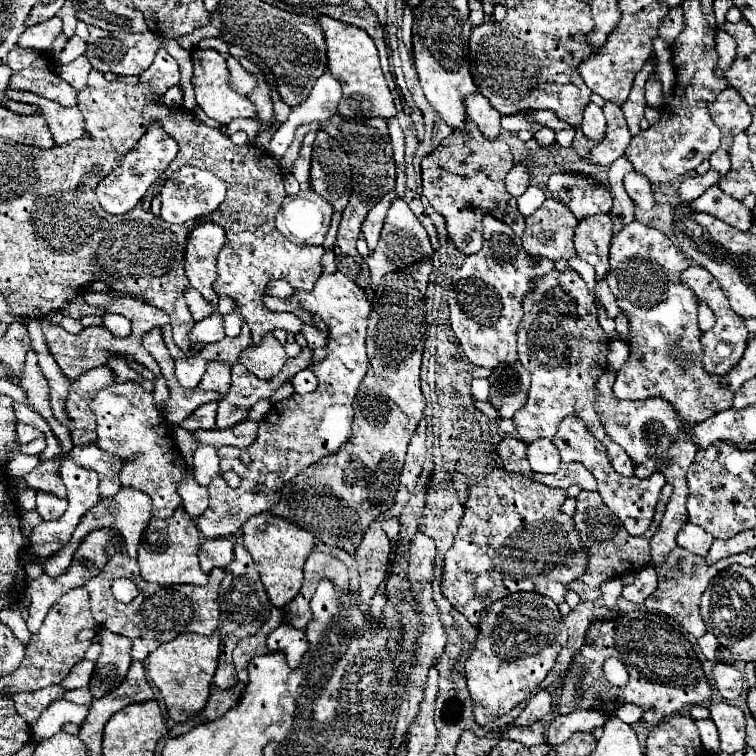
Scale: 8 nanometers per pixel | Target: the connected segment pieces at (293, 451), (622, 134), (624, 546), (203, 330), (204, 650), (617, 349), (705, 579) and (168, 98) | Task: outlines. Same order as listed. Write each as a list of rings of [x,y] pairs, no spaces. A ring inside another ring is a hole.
[[[336,272],[336,274],[322,274],[310,292],[294,290],[290,300],[296,300],[302,310],[320,316],[328,324],[328,346],[330,346],[330,352],[328,352],[328,356],[322,362],[312,364],[314,366],[314,374],[320,378],[320,386],[312,394],[292,394],[290,398],[274,404],[272,412],[260,422],[260,432],[258,432],[256,442],[250,444],[246,450],[240,450],[236,446],[222,446],[222,448],[218,448],[220,474],[216,478],[212,478],[212,482],[208,486],[210,506],[206,508],[206,512],[202,516],[196,518],[198,530],[206,538],[224,538],[224,536],[236,534],[246,524],[246,520],[250,516],[270,510],[280,500],[280,490],[284,488],[284,484],[288,484],[294,476],[298,476],[310,464],[318,462],[320,458],[324,458],[328,454],[334,454],[350,438],[350,430],[352,430],[350,428],[352,426],[352,402],[354,402],[354,396],[356,396],[356,392],[360,388],[362,378],[366,376],[366,368],[368,368],[364,338],[366,338],[366,330],[368,330],[370,304],[366,300],[366,294],[350,278],[346,278],[344,274]],[[242,452],[246,452],[250,456],[250,460],[252,460],[250,464],[242,462],[242,458],[240,458]],[[228,470],[236,472],[242,478],[238,488],[230,488],[228,482],[224,480],[222,474],[228,472]]]
[[[606,102],[604,116],[606,116],[606,134],[586,156],[590,164],[600,168],[608,168],[616,158],[624,156],[624,150],[632,140],[626,116],[620,106],[614,106],[614,102]]]
[[[669,484],[662,488],[652,526],[642,536],[632,536],[632,534],[628,534],[626,528],[606,528],[606,504],[602,502],[602,498],[576,498],[574,522],[576,522],[576,528],[580,532],[580,538],[582,538],[584,546],[590,550],[590,562],[588,562],[586,572],[578,580],[570,582],[568,588],[578,592],[578,596],[582,600],[598,600],[600,598],[600,584],[606,578],[614,578],[614,576],[622,576],[622,574],[636,574],[638,570],[648,566],[652,562],[650,540],[660,526],[666,504],[672,492],[673,488]]]
[[[214,312],[210,316],[206,316],[204,320],[196,322],[196,326],[190,332],[190,340],[194,344],[210,344],[210,342],[218,342],[222,340],[224,334],[224,324],[222,324],[222,314]]]
[[[216,630],[210,636],[180,634],[178,638],[164,642],[154,652],[150,652],[146,666],[148,676],[154,682],[154,686],[162,692],[168,716],[174,722],[186,722],[204,708],[218,664],[218,646],[220,646],[220,634]]]
[[[612,340],[608,344],[608,370],[618,372],[626,364],[626,358],[630,358],[630,346],[628,346],[628,342]]]
[[[676,546],[672,550],[672,554],[666,556],[666,562],[656,566],[656,574],[658,574],[658,586],[654,590],[654,594],[650,594],[650,598],[646,598],[644,606],[648,610],[658,610],[664,612],[672,618],[676,618],[682,626],[686,626],[686,630],[695,638],[700,638],[702,634],[706,634],[706,626],[700,618],[700,603],[703,592],[710,584],[710,580],[718,574],[717,568],[708,565],[701,556],[694,556],[690,552],[684,552],[680,546]]]
[[[176,85],[168,89],[161,101],[166,106],[178,106],[180,108],[183,105],[183,92],[180,86]]]

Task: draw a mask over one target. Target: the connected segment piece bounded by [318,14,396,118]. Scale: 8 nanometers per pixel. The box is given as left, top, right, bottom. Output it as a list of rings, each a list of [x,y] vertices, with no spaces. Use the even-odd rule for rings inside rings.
[[[320,16],[320,26],[324,30],[326,48],[328,48],[328,70],[342,84],[342,100],[338,104],[338,112],[346,118],[392,118],[396,116],[396,106],[392,94],[386,86],[386,78],[382,74],[378,62],[378,50],[372,38],[358,30],[356,26],[346,26],[346,22],[336,22],[336,18]]]

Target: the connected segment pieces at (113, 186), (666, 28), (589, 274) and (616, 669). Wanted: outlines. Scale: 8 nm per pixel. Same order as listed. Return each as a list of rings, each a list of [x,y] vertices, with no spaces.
[[[150,124],[148,130],[146,130],[146,134],[134,146],[134,150],[124,156],[122,164],[98,184],[96,196],[98,196],[100,206],[108,214],[126,214],[126,212],[130,212],[142,200],[142,196],[146,194],[146,190],[168,168],[168,164],[176,158],[176,154],[178,154],[178,144],[158,124]]]
[[[678,6],[678,8],[670,10],[668,16],[660,22],[660,38],[666,44],[672,44],[682,28],[684,28],[684,16],[682,16],[682,8]]]
[[[574,258],[574,260],[568,262],[568,264],[570,264],[572,270],[576,270],[576,272],[582,276],[582,280],[584,280],[586,286],[588,286],[588,290],[594,294],[594,290],[596,290],[596,274],[594,274],[594,268],[592,268],[588,262],[584,262],[582,258]]]
[[[608,658],[604,662],[604,676],[610,684],[614,686],[624,686],[628,682],[628,672],[626,672],[626,666],[616,660],[616,658]]]

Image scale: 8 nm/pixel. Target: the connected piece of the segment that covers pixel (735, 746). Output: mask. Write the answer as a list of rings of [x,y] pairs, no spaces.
[[[710,704],[712,720],[720,732],[720,748],[726,754],[746,748],[746,718],[738,706],[730,704]]]

